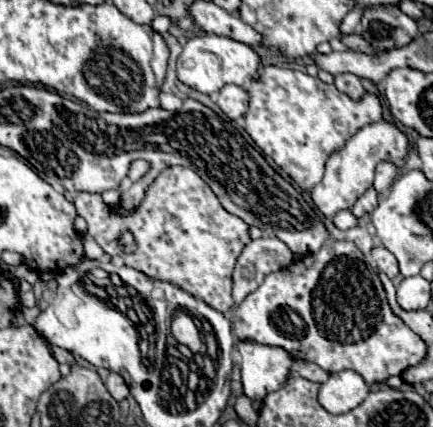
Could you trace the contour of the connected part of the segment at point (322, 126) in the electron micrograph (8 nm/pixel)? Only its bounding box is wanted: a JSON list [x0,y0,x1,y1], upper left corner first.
[245,65,383,189]

